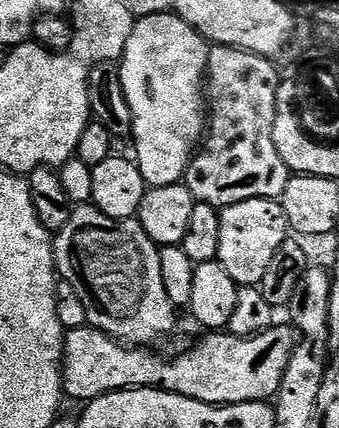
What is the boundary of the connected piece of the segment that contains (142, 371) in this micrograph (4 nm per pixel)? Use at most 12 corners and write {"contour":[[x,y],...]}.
{"contour":[[91,326],[64,337],[64,396],[159,388],[268,402],[295,327],[216,330],[173,360]]}

